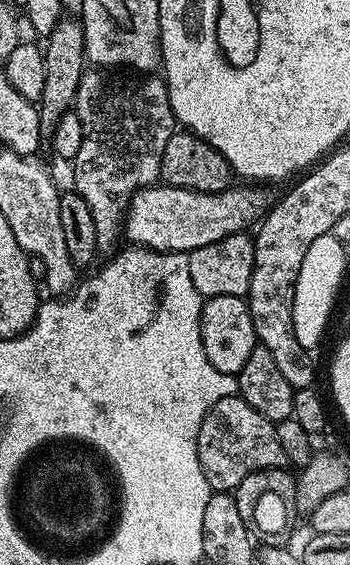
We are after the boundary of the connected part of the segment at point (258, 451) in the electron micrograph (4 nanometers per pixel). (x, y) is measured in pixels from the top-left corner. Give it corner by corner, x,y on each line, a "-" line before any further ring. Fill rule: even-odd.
239,394
232,397
220,397
220,401
216,401
212,409
208,409
198,434
198,460
211,492
233,493
240,485
240,481
244,481
244,477
257,471
287,466
276,424
268,421
268,417
260,417
260,413
256,413
256,409
252,409
252,405
248,405
248,401
244,401

